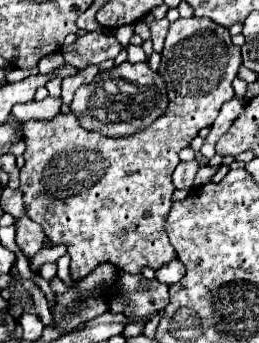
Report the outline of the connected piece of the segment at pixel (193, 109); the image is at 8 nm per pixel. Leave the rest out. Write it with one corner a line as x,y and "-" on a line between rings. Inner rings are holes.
180,18
176,20
174,24
170,24
168,28
168,36
166,36
166,42
164,42
164,50
162,50
162,62
160,62
160,76
164,78
166,82
166,90
168,90
168,108
166,112
146,130
138,130
134,136
130,138
108,138
108,136
102,136
98,132
90,132
90,130
84,130
80,124
78,124
78,118
68,112
68,114
58,114
54,116
52,120
28,120
24,124
24,142
26,142
26,152
24,152
24,168
20,170
20,190
24,194
24,204
26,204
26,216
30,216
30,220
34,220
36,224
42,226
44,234
50,238
52,244
66,244
68,246
68,254
72,258
70,262
70,274
74,280
80,280
80,278
86,278
98,264
104,264
104,262
110,262
114,266
118,266
122,272
130,272
130,274
140,274
144,266
150,266
154,270
158,270
160,266
168,264
170,260
176,258
176,250
172,248
166,232
164,232
164,224
166,224
166,216
170,212
170,206
172,206
172,192
176,190
174,184
172,184
172,172
174,168
178,166
178,152
186,146
190,146
192,138
198,136
198,132
204,128
204,126
212,126
222,104
228,102
230,98
234,98
234,90
232,90
232,80
236,78
238,74
238,68
242,64
242,56
240,56
240,48
236,48
232,42
230,42
230,34
226,28
214,24
212,20
206,20
206,18

